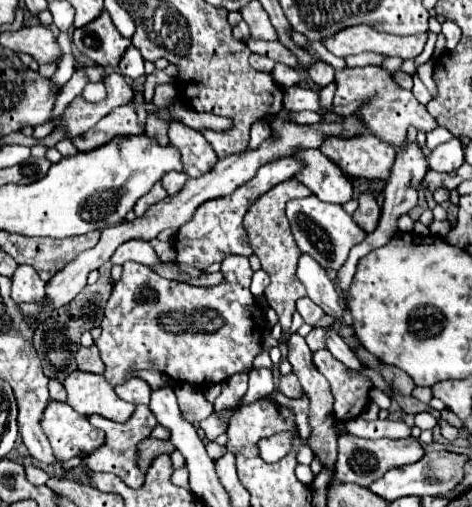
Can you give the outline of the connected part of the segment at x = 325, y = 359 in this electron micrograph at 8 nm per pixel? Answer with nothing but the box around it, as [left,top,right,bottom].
[314,349,372,421]

